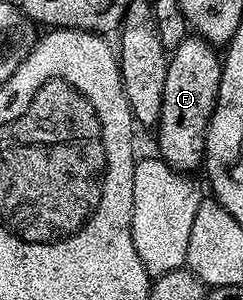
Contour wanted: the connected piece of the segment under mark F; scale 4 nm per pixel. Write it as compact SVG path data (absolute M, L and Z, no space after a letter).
M186 36L168 55L169 67L167 68L167 80L163 84L161 121L157 123L155 133L157 133L157 142L161 145L160 157L165 159L172 167L176 167L183 172L191 172L193 171L191 169L195 166L200 167L205 157L205 133L217 103L221 67L223 65L222 55L216 54L213 50L216 50L214 43L205 41L203 37Z

